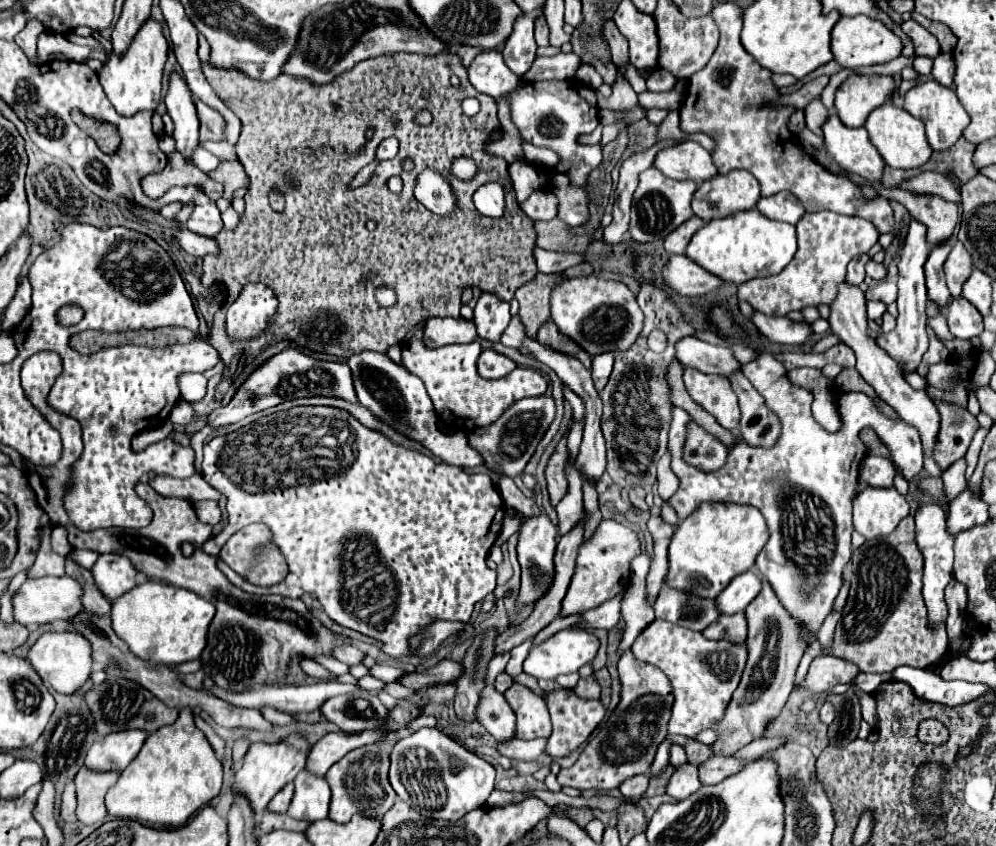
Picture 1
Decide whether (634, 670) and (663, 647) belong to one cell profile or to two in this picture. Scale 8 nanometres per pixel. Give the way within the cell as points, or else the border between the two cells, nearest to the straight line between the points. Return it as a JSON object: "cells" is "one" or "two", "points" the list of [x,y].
{"cells":"two","points":[[632,648],[632,652],[638,660],[652,663],[655,667],[661,669],[672,683],[674,705],[670,723],[668,724],[669,733]]}

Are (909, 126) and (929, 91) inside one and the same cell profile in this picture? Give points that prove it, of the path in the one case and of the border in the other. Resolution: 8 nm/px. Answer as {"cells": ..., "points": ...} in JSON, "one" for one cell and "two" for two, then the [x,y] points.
{"cells":"two","points":[[902,107],[911,115],[923,121],[928,142],[935,153]]}

